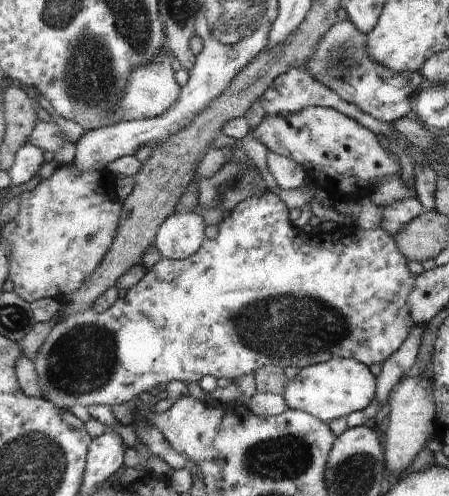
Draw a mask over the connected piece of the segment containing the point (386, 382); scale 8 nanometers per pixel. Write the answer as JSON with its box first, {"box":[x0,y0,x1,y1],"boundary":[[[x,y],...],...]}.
{"box":[376,325,425,406],"boundary":[[[425,325],[413,326],[404,346],[382,364],[382,370],[378,376],[378,400],[376,400],[378,404],[385,406],[392,388],[415,370],[416,355],[422,344],[424,329]]]}

